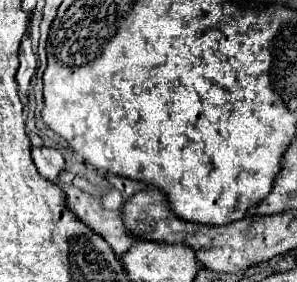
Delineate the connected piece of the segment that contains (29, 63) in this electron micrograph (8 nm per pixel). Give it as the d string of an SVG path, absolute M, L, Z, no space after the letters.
M24 36L22 46L20 46L20 66L16 72L16 82L18 82L18 88L26 100L28 100L28 88L30 88L34 70L36 70L36 58L32 52L32 44L30 44L30 38Z

